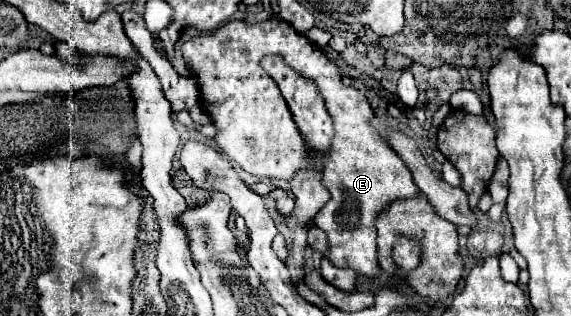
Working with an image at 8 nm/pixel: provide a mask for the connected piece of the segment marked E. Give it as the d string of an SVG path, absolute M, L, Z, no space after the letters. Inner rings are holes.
M275 16L257 24L231 20L211 34L191 38L181 50L201 86L203 108L219 130L215 146L253 176L289 180L295 170L307 166L309 158L289 106L275 86L275 80L263 72L261 58L267 54L279 54L293 70L317 82L335 122L335 138L331 154L323 166L323 184L331 192L331 198L319 214L315 214L315 224L327 234L327 258L331 264L375 278L379 272L375 220L395 200L415 198L419 188L403 160L371 126L373 110L365 94L357 88L343 86L335 62L331 62L291 24L285 24Z

